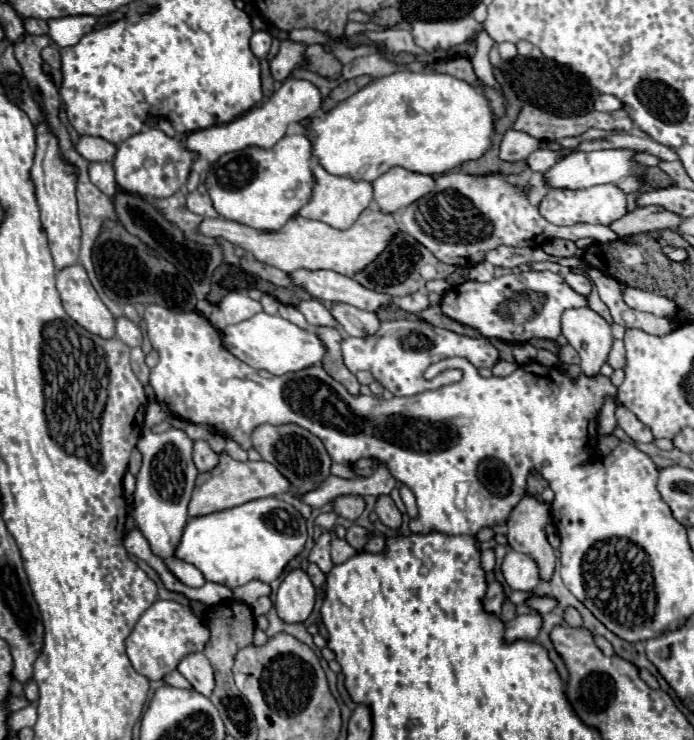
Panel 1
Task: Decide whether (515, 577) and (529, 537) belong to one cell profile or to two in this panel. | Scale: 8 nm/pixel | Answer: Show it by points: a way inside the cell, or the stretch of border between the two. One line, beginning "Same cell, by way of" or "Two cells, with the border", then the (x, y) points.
Two cells, with the border (512, 550), (519, 551), (520, 553), (525, 553), (526, 555), (531, 555), (532, 559), (536, 560), (536, 563), (539, 567), (541, 580)

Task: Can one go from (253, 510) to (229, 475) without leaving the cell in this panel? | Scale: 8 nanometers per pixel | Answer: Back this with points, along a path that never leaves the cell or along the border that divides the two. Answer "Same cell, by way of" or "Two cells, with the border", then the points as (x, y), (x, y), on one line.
Two cells, with the border (189, 517), (208, 515), (208, 513), (213, 513), (214, 511), (223, 511), (230, 507), (243, 505), (254, 499), (271, 496), (283, 497)

